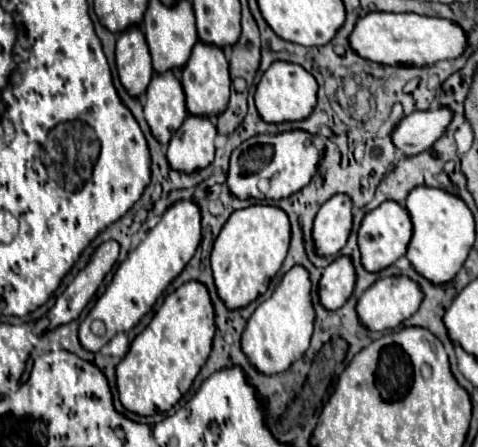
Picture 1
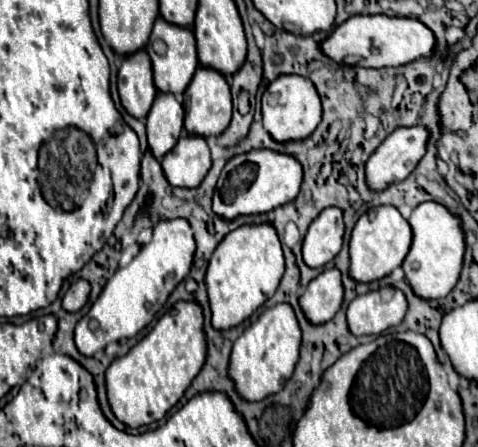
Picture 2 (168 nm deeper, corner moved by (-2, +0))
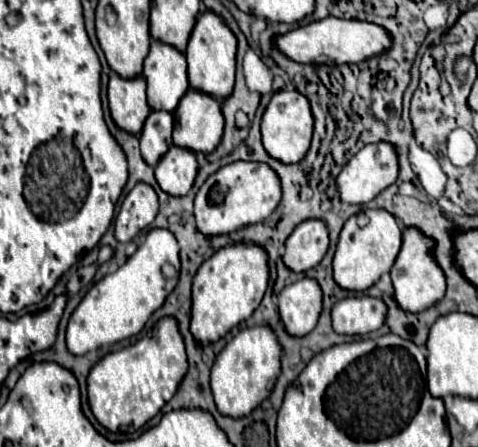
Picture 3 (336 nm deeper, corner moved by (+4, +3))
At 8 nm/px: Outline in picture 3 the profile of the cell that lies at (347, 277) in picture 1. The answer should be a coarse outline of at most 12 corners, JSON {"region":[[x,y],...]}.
{"region":[[317,279],[281,291],[281,319],[295,337],[313,331],[323,309]]}

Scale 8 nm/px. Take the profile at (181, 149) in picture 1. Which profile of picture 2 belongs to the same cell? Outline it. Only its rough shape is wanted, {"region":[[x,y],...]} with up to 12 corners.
{"region":[[201,136],[161,160],[171,186],[197,188],[211,168]]}

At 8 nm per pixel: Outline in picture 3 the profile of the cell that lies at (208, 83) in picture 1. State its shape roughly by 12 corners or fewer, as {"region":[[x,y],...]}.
{"region":[[189,89],[173,115],[173,143],[211,153],[223,135],[221,103]]}

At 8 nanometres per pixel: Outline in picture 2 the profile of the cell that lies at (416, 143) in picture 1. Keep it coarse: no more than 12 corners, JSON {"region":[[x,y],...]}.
{"region":[[423,126],[397,128],[365,164],[371,192],[405,180],[425,154]]}

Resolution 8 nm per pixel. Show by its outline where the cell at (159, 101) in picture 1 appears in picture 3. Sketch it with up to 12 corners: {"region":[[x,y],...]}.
{"region":[[151,111],[139,135],[145,163],[155,167],[171,147],[173,115]]}

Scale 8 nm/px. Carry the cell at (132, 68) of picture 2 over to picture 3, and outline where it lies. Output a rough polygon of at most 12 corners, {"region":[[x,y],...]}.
{"region":[[143,75],[109,79],[113,121],[139,133],[151,113]]}

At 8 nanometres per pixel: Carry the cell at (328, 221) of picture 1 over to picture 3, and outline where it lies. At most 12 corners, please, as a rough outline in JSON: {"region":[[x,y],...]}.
{"region":[[323,219],[295,227],[283,253],[285,265],[309,271],[329,247]]}

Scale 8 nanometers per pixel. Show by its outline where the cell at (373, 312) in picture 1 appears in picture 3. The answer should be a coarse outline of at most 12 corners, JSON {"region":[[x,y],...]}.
{"region":[[347,297],[333,305],[337,333],[367,335],[385,323],[377,297]]}

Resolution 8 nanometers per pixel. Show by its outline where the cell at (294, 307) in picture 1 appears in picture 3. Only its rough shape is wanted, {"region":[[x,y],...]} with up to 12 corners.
{"region":[[267,325],[241,329],[217,355],[211,391],[229,417],[273,391],[281,345]]}

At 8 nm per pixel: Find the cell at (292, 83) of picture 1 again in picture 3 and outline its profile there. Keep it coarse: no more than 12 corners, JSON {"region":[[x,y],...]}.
{"region":[[273,93],[261,135],[281,163],[305,157],[313,133],[309,99]]}

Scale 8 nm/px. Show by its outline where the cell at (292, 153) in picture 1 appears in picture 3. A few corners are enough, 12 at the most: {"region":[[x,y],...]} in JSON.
{"region":[[267,163],[223,165],[195,197],[197,229],[267,219],[281,179]]}

